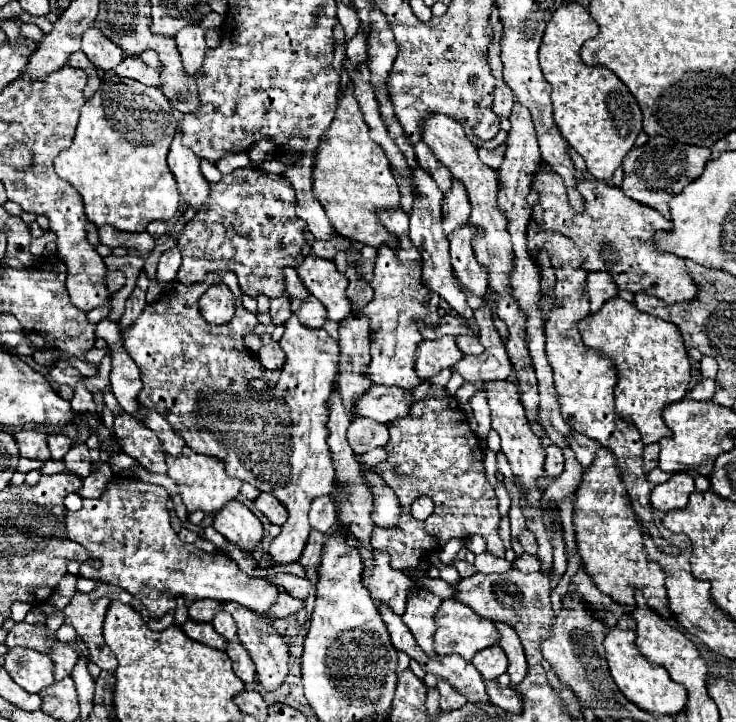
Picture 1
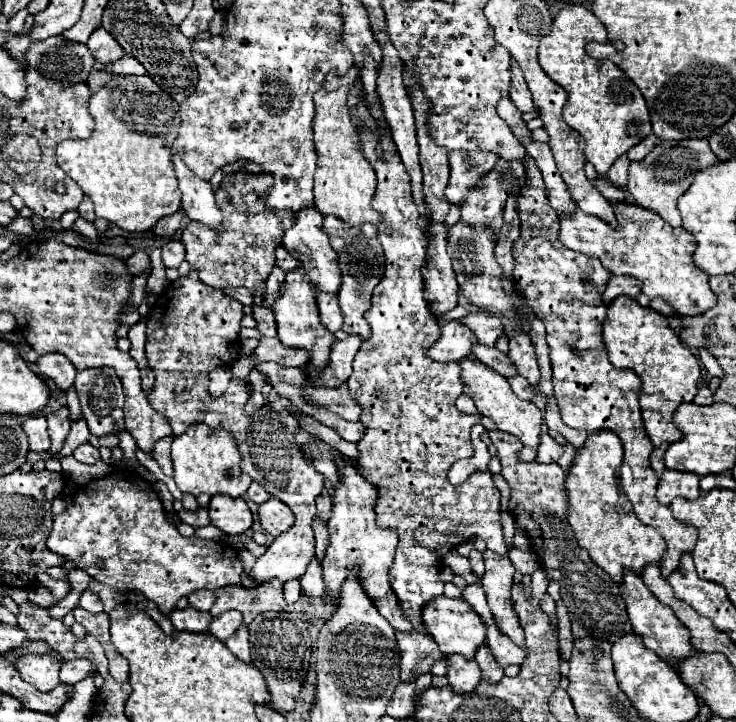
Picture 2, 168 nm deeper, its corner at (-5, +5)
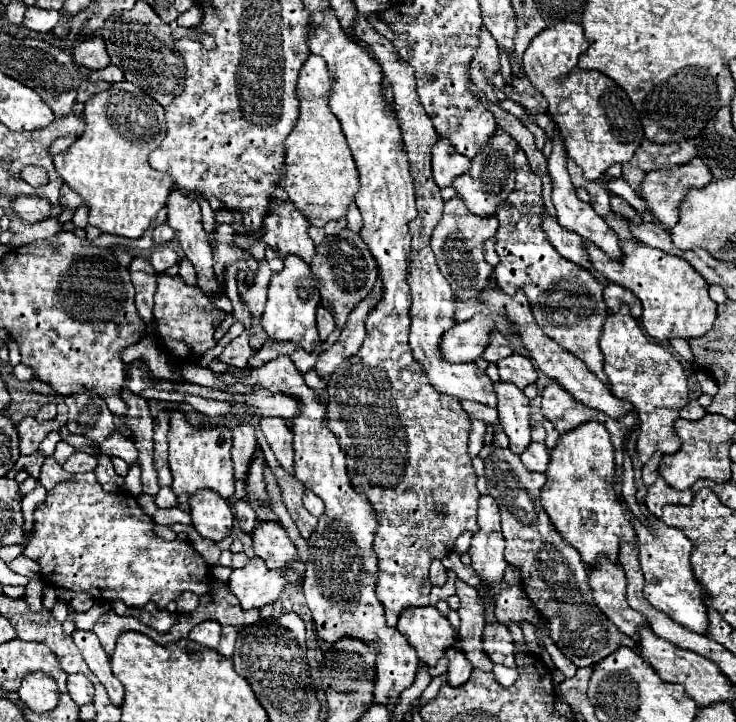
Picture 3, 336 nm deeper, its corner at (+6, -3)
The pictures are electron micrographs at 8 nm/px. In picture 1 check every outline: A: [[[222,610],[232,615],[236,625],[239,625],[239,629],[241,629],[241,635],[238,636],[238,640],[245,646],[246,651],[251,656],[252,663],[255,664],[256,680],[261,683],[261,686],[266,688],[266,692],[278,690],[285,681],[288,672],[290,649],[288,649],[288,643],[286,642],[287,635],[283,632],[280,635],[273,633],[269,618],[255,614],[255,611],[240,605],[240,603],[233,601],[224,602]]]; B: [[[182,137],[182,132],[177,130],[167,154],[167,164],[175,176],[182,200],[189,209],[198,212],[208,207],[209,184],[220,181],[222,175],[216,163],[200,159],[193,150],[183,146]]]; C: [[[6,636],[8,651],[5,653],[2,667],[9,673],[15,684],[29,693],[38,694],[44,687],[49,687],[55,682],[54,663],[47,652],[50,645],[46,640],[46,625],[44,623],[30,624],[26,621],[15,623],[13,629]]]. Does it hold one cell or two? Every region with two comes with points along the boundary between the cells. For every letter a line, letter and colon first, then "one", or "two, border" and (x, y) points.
A: one
B: two, border (202, 159), (199, 162), (199, 170), (209, 183)
C: two, border (8, 648), (25, 646), (46, 654)

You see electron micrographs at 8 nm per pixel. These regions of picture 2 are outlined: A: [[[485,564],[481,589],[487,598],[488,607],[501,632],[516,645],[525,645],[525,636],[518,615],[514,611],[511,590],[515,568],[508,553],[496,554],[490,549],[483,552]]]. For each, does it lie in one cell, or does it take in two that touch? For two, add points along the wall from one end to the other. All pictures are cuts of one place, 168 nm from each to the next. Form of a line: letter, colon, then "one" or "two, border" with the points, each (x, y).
A: one

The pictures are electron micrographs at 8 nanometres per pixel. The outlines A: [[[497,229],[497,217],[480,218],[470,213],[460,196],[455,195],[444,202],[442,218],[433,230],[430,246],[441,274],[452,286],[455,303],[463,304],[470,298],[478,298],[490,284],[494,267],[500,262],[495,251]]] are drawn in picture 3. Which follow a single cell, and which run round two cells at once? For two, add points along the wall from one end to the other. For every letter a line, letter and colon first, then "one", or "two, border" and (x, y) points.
A: two, border (494, 237), (490, 237), (483, 244), (483, 256), (494, 266)

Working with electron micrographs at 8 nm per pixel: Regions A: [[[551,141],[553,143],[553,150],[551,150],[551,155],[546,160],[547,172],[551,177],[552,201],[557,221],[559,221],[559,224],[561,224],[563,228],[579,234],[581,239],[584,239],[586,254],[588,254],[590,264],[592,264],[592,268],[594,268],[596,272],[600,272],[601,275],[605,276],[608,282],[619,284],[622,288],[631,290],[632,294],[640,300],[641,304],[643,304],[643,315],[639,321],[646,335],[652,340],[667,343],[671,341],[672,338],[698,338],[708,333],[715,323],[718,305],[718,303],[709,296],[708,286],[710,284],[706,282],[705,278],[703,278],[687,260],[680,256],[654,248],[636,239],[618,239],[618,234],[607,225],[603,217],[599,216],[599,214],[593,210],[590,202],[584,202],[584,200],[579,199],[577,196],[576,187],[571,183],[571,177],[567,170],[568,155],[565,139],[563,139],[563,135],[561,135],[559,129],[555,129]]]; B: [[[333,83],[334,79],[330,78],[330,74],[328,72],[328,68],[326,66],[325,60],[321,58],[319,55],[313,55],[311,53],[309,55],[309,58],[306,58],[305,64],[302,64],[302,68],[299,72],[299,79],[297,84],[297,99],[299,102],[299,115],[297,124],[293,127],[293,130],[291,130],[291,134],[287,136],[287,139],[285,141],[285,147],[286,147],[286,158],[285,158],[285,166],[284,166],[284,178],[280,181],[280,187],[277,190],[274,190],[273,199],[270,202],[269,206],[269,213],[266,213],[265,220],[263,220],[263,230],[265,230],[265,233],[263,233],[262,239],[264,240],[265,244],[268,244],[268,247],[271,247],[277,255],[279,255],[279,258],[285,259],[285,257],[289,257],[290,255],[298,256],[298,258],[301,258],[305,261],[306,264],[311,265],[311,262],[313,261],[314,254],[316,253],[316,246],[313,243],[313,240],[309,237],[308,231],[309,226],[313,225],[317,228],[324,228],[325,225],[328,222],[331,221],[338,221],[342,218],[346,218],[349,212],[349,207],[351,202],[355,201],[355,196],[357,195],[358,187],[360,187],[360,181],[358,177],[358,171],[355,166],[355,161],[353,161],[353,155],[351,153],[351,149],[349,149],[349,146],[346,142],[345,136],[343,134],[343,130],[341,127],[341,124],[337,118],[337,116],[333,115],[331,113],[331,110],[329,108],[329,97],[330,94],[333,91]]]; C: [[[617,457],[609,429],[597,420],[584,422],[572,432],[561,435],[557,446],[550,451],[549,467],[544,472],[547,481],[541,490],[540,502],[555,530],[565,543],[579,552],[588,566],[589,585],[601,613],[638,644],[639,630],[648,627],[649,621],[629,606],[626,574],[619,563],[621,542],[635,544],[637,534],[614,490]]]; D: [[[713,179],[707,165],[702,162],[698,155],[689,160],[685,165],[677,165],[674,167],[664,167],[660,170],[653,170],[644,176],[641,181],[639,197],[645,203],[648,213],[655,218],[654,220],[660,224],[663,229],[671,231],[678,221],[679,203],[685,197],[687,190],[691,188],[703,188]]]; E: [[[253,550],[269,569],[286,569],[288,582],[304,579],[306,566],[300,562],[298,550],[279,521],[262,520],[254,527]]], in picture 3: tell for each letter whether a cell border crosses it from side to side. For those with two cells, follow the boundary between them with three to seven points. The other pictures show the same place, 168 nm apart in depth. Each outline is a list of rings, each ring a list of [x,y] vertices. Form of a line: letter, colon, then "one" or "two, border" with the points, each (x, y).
A: two, border (618, 239), (617, 243), (621, 254), (617, 258), (611, 258), (591, 241), (584, 241)
B: two, border (281, 186), (288, 199), (310, 224)
C: two, border (618, 563), (602, 556), (593, 567), (588, 569)
D: one
E: one

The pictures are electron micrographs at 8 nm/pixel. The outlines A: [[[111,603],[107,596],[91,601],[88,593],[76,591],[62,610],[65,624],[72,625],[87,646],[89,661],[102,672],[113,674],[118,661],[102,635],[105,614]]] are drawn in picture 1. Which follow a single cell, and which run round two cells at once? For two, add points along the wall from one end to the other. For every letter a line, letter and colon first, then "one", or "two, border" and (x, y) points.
A: one

